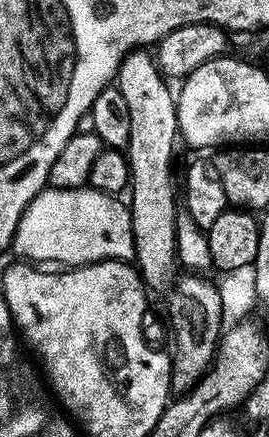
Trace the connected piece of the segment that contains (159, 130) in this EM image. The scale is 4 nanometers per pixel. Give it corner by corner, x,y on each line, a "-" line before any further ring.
148,51
128,52
121,60
115,77
115,87
127,101
131,114
131,134
127,155
133,204
133,251
135,267
145,281
146,289
168,289
169,271
178,267
177,218
179,200
173,197
173,143
178,143
177,102
174,89
169,89
158,68
157,61

